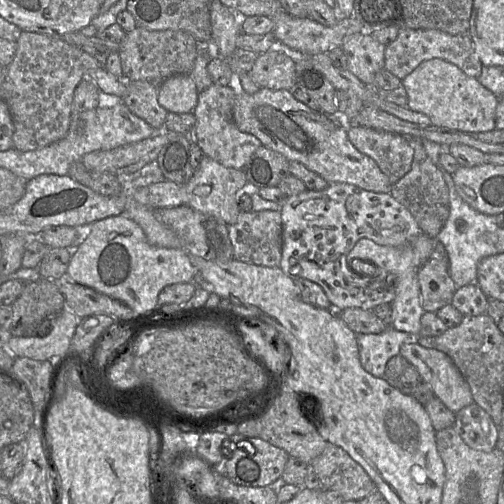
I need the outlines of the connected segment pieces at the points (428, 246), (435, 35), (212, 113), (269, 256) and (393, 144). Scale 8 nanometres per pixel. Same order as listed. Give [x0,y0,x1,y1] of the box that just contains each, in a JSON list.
[[347,233,437,334],[384,29,483,80],[193,83,262,169],[227,210,283,267],[347,123,414,184]]

